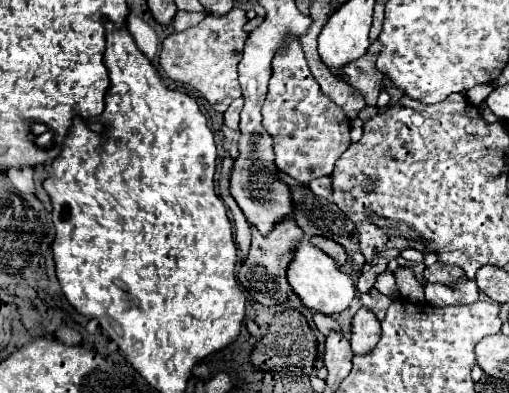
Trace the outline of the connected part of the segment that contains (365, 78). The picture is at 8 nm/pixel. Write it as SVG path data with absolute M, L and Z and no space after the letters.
M377 40L357 62L351 62L345 66L345 75L349 76L349 84L363 94L367 106L377 106L377 96L381 92L383 74L375 68L379 50L381 50L381 44Z

